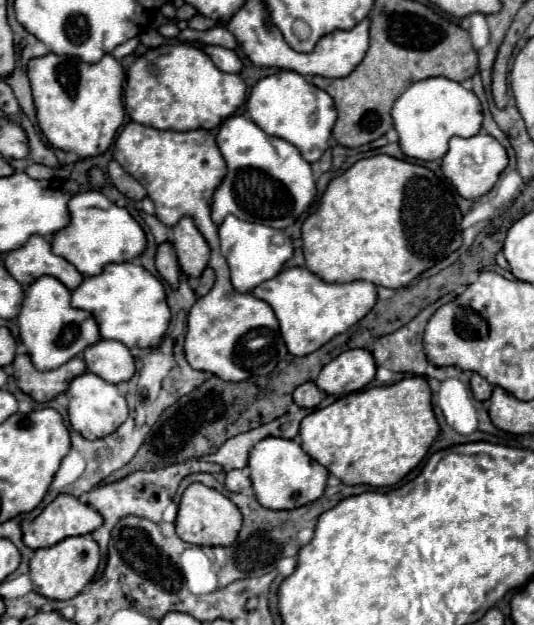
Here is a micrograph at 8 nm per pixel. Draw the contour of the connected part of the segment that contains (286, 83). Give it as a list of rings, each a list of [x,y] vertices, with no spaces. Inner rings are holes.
[[[278,71],[254,85],[248,97],[248,115],[264,133],[296,145],[302,157],[308,163],[314,163],[328,149],[328,141],[336,121],[336,107],[326,91],[308,83],[300,73]]]

